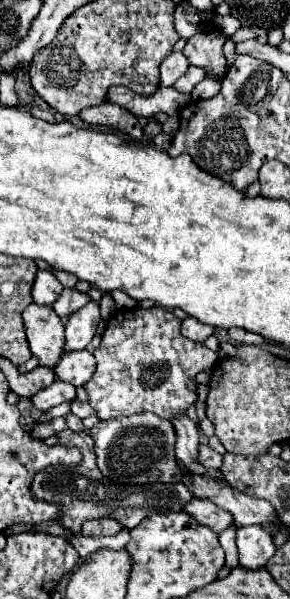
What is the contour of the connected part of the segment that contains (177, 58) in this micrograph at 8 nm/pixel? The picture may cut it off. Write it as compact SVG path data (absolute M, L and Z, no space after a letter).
M171 53L161 63L161 87L171 87L189 69L189 61L183 53Z

